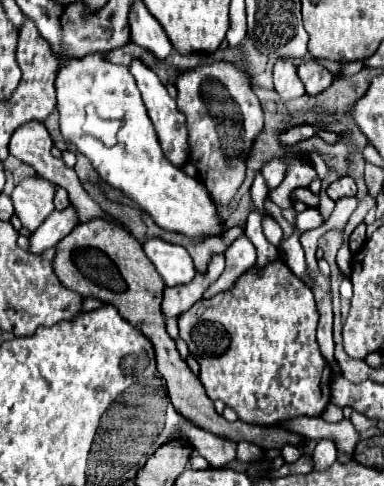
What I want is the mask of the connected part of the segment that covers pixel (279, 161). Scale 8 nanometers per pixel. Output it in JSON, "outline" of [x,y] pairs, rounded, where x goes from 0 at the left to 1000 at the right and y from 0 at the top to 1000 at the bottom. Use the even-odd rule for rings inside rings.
{"outline":[[[734,319],[734,323],[714,323],[714,327],[703,327],[698,335],[688,335],[688,340],[682,340],[682,360],[688,360],[688,368],[693,368],[693,377],[698,377],[703,389],[724,385],[729,372],[734,372],[734,364],[745,360],[740,319]]]}

